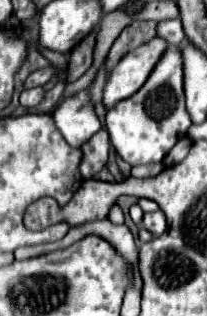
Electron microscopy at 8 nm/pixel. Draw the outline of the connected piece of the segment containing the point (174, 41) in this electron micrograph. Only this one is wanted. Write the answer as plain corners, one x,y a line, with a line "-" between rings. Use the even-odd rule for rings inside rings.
165,19
157,25
157,37
165,39
169,45
179,47
185,41
181,19

